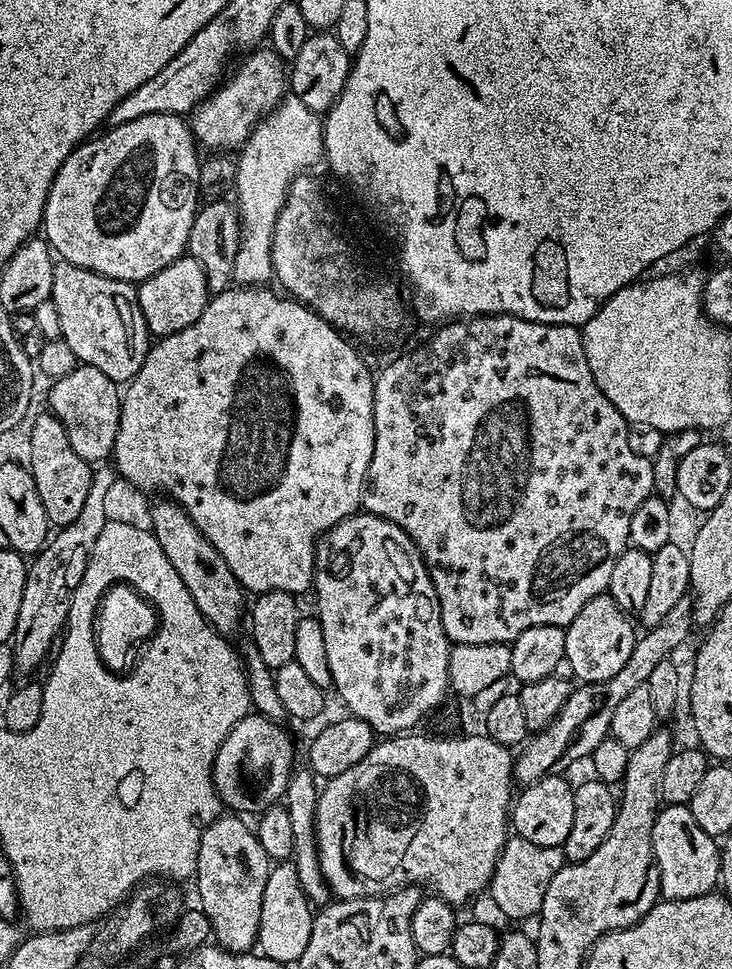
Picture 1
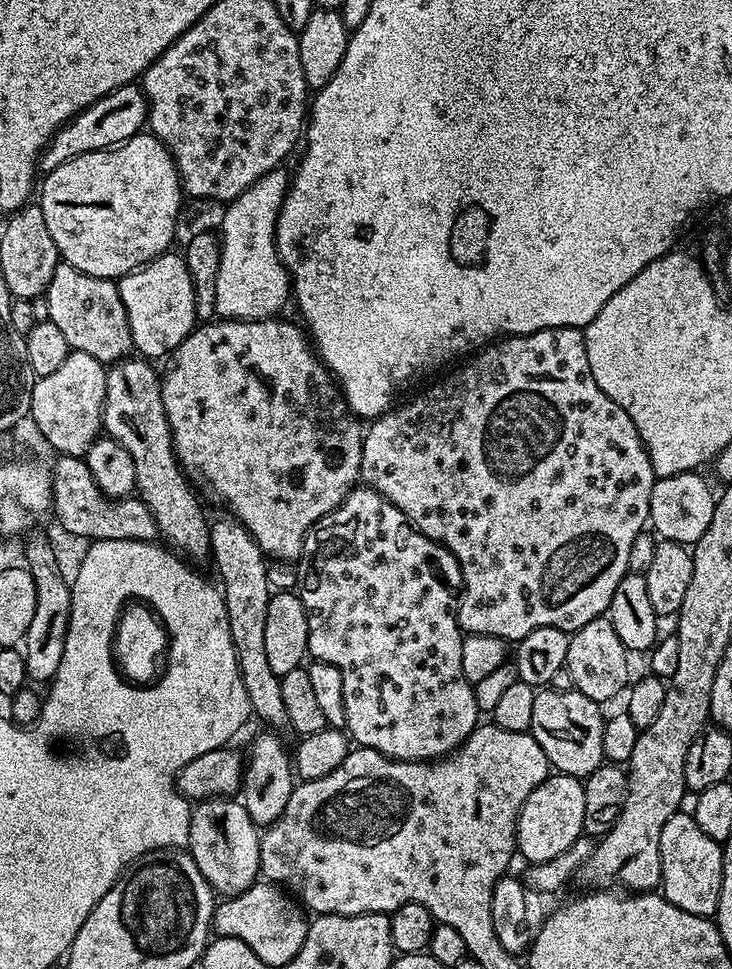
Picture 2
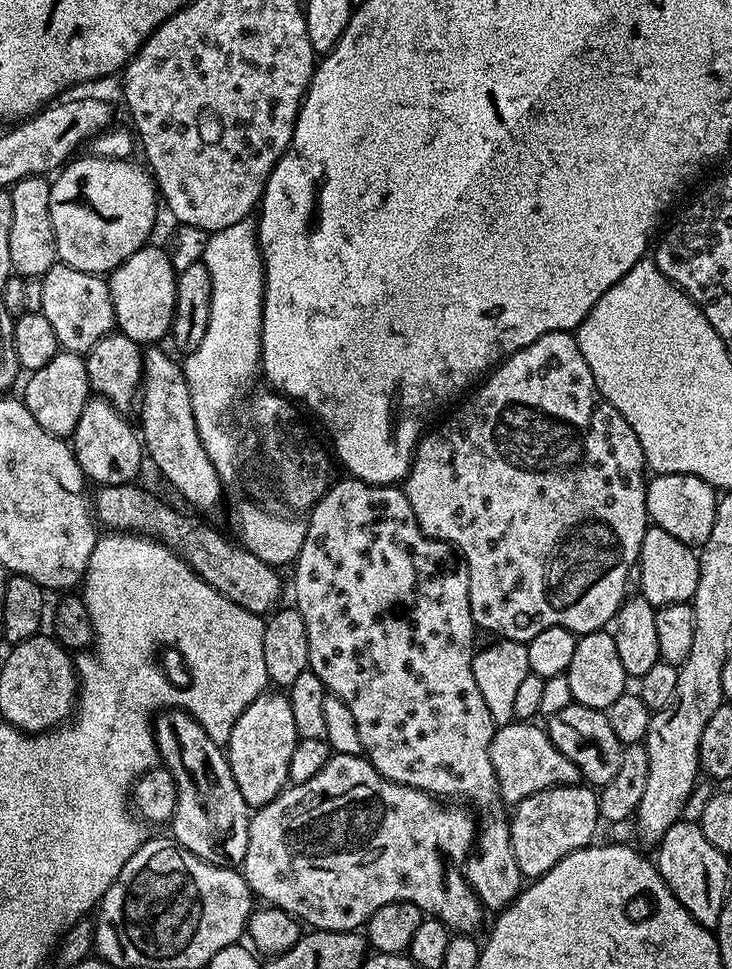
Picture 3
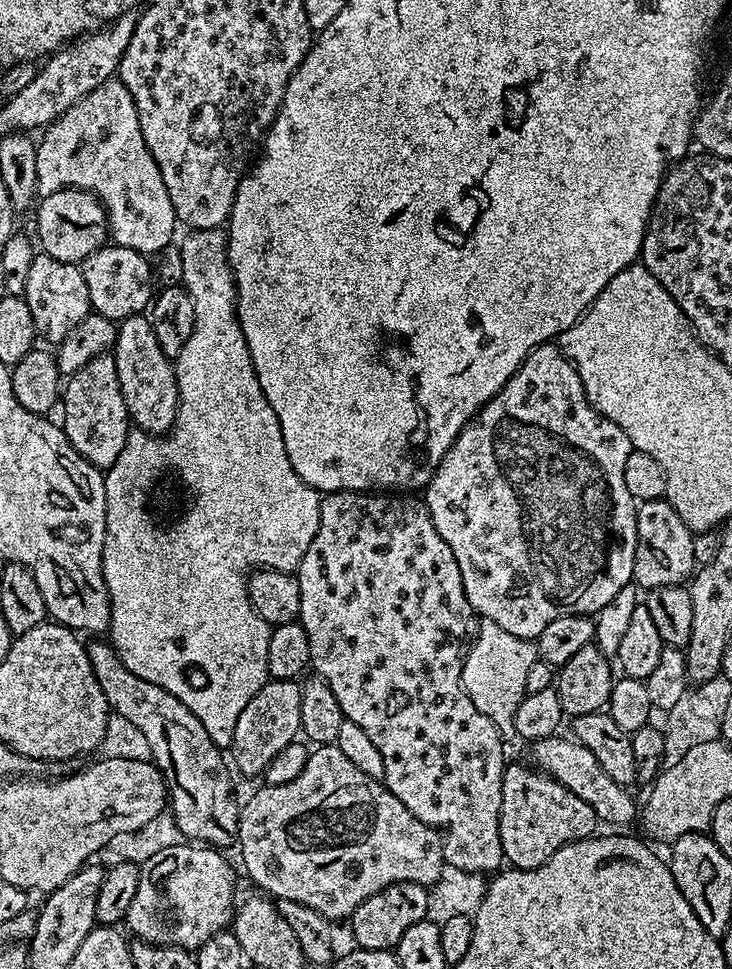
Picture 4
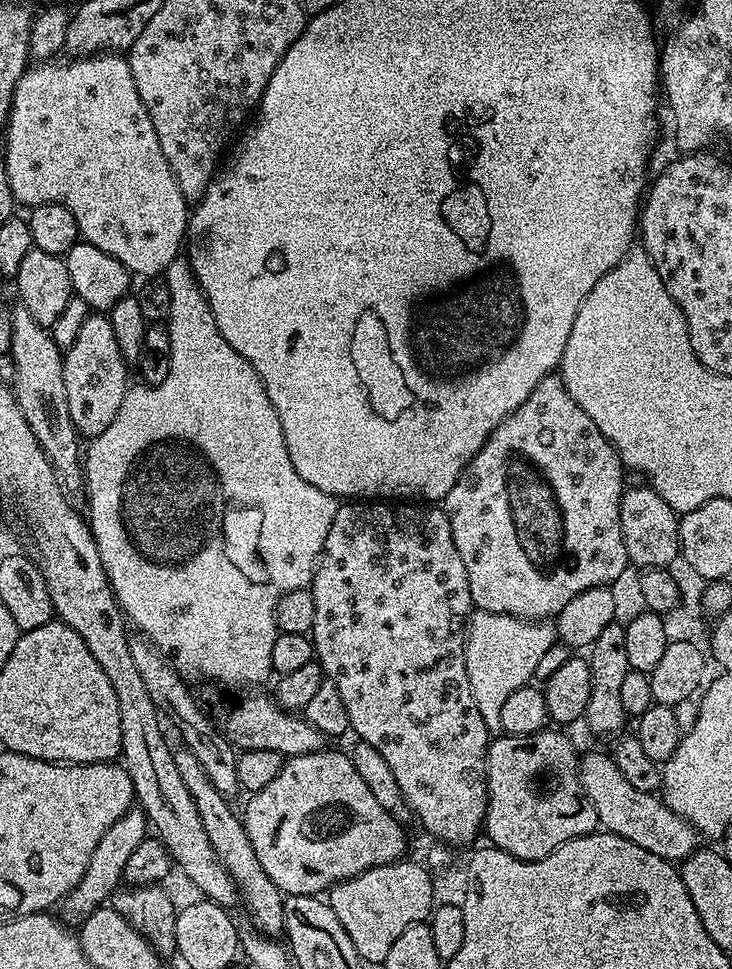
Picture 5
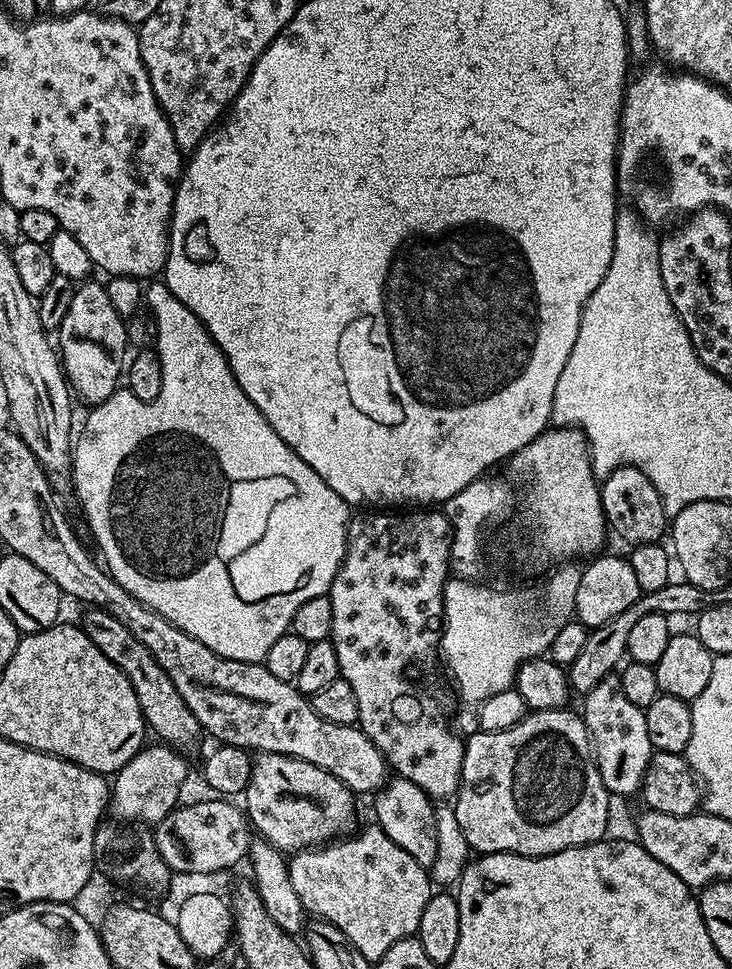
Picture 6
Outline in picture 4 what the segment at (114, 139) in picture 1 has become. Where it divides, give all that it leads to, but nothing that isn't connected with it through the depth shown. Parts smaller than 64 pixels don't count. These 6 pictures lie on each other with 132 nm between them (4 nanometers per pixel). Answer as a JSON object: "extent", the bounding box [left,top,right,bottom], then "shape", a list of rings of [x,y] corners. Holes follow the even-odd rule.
{"extent":[35,188,109,265],"shape":[[[63,188],[58,194],[43,197],[35,212],[36,232],[40,235],[39,247],[44,247],[41,248],[43,255],[58,258],[58,262],[83,265],[84,260],[105,247],[109,239],[108,215],[92,192],[84,192],[80,188]]]}

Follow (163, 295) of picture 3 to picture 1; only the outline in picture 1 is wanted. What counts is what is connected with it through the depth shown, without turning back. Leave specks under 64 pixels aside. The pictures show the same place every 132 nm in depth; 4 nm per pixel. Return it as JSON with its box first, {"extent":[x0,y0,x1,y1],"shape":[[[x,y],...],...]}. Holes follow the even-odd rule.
{"extent":[136,254,210,338],"shape":[[[185,254],[170,262],[170,266],[158,270],[158,274],[139,281],[136,297],[149,333],[159,338],[178,334],[178,330],[186,330],[186,326],[190,326],[190,322],[194,322],[202,314],[209,302],[210,293],[202,266],[194,257]]]}

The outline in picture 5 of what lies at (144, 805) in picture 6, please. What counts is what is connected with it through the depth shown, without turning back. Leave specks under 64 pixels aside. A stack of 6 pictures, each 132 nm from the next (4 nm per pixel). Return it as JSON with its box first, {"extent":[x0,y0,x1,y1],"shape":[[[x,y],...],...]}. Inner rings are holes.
{"extent":[62,810,150,922],"shape":[[[129,810],[102,834],[102,839],[98,841],[98,846],[94,846],[94,854],[90,854],[90,862],[86,866],[86,874],[70,890],[70,894],[65,896],[62,901],[63,919],[68,922],[82,922],[90,913],[98,907],[107,905],[113,892],[121,887],[124,880],[124,867],[130,859],[130,854],[134,854],[142,841],[149,835],[150,825],[147,816],[140,810]]]}

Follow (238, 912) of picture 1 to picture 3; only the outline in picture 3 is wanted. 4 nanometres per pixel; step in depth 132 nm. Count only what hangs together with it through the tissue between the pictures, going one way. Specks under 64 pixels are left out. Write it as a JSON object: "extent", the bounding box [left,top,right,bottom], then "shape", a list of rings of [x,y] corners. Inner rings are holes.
{"extent":[154,711,250,866],"shape":[[[161,711],[155,717],[154,731],[159,759],[166,765],[176,783],[176,809],[170,821],[171,839],[190,850],[199,860],[225,866],[243,865],[246,858],[250,809],[242,798],[242,793],[238,791],[238,782],[234,782],[234,774],[228,765],[225,749],[209,738],[206,730],[202,730],[200,723],[189,712]]]}

